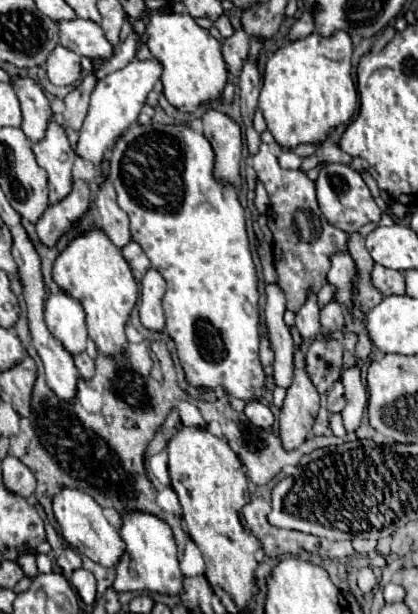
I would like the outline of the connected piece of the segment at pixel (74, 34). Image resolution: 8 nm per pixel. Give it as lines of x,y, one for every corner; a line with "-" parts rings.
59,20
59,44
87,58
109,58
111,44
103,36
103,30
93,20

